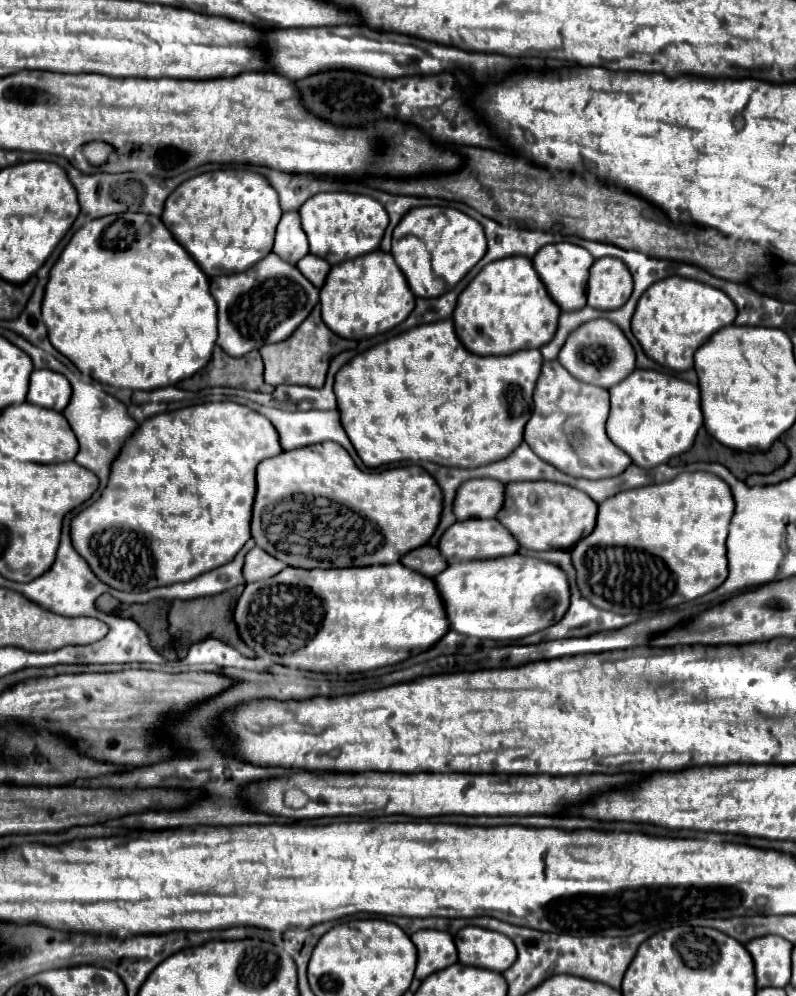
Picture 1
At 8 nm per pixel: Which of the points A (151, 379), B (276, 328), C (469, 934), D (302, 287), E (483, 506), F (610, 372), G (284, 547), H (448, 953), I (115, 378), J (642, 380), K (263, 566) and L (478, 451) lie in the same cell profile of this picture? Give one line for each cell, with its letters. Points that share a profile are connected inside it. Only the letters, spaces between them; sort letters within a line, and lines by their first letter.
A I
B D
C
E
F
G
H
J
K
L

